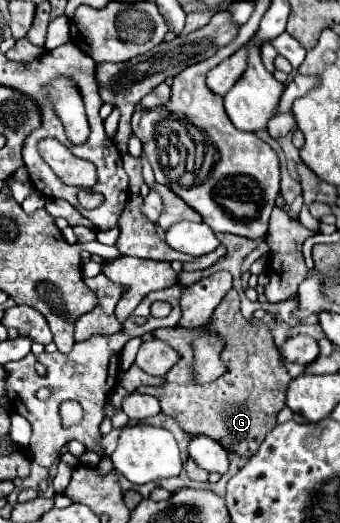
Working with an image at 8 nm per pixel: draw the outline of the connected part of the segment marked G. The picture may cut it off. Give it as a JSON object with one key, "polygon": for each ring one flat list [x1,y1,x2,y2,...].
{"polygon":[[230,289,222,299,214,317,214,331,218,331,222,339,226,339,222,361,228,367,228,373,208,385,194,385,190,345,194,339,192,331,180,327,156,329,154,337,176,349,180,353,180,361,172,371,166,373,164,385,142,387,138,391,156,397,160,401,162,413,170,415,182,427,182,431,190,435,206,435,230,453,238,453,248,459,258,451,268,431,272,431,272,427,276,425,276,415,286,405,286,387,292,377,288,375,280,359,280,351,274,345,270,327,260,321,246,321,240,315,240,299,234,289]]}

